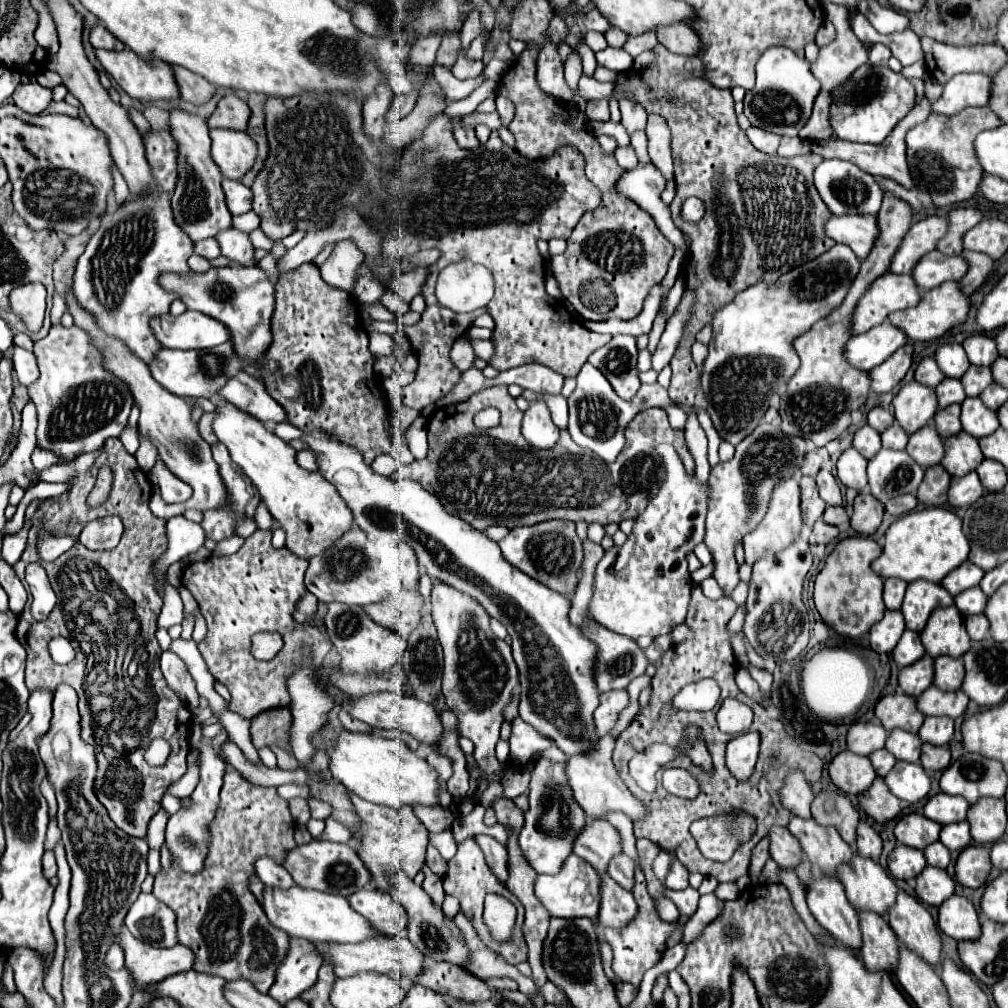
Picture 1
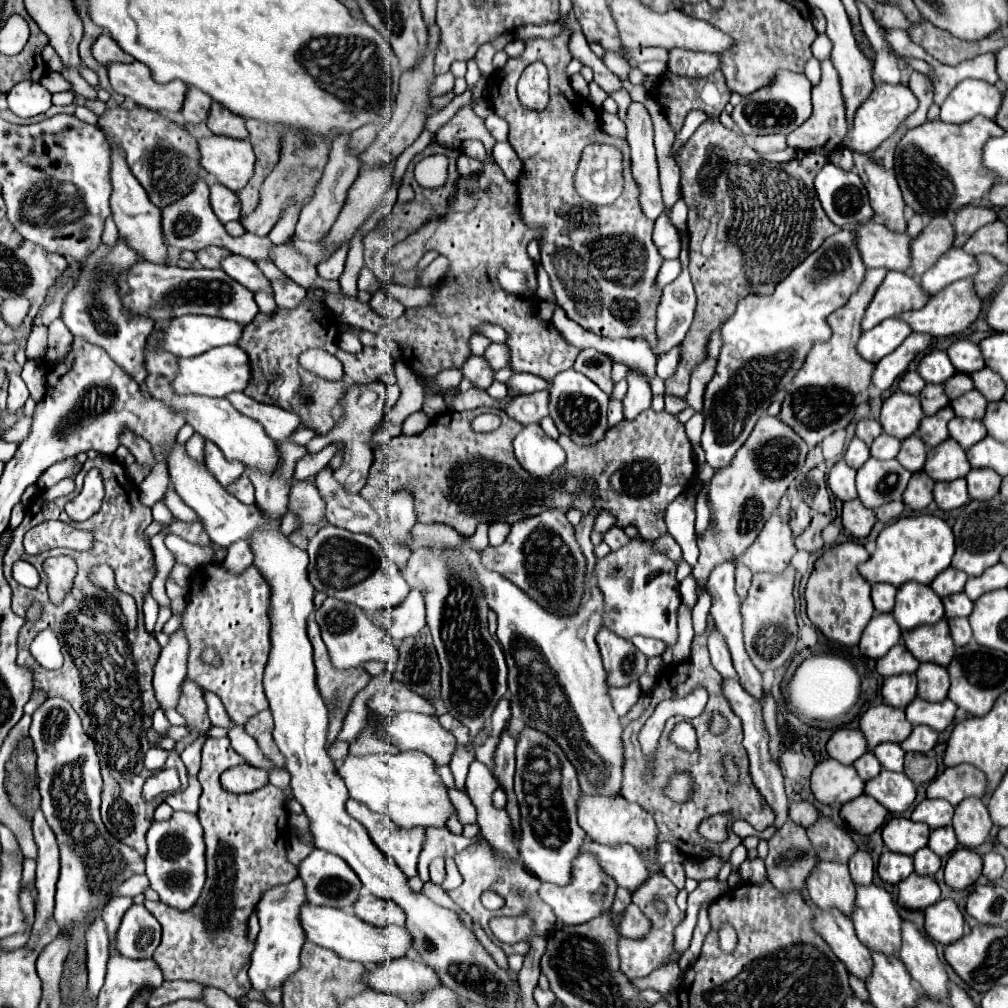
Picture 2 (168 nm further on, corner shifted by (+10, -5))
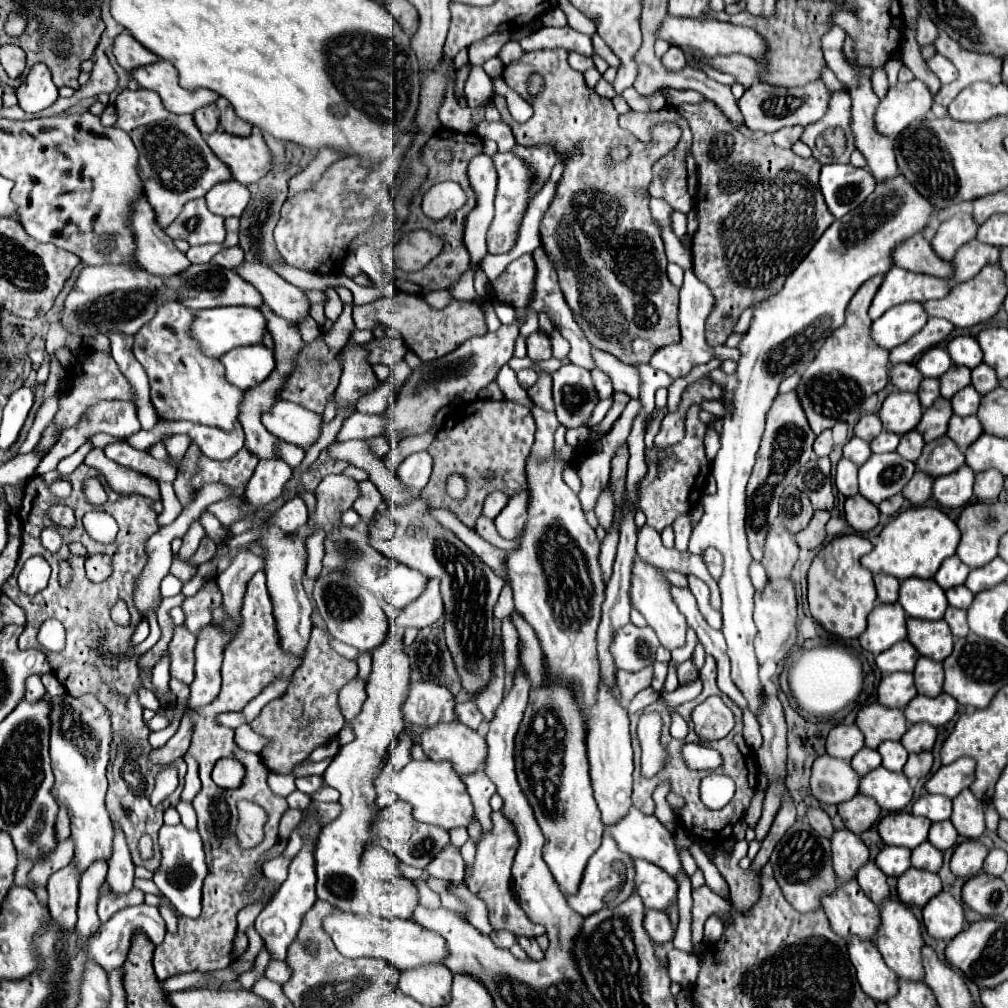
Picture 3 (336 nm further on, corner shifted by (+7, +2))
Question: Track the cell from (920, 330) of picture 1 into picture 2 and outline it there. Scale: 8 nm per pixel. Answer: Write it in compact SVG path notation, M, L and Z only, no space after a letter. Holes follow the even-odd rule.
M966 278L966 280L958 280L958 282L950 284L948 288L940 290L938 294L930 296L930 300L924 308L912 310L912 312L902 312L898 318L908 322L912 332L922 332L922 334L930 334L930 336L952 336L952 334L966 330L980 314L980 308L982 308L982 300L972 292L972 280Z

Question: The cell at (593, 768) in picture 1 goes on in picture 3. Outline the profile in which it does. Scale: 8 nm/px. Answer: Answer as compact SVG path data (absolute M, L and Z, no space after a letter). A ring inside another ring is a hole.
M631 807L631 811L613 827L607 827L607 833L617 841L619 849L631 855L633 859L643 859L649 863L655 863L663 871L667 871L671 877L677 877L683 873L683 865L673 841L673 835L667 831L667 827L655 817L655 815L643 815L639 809Z

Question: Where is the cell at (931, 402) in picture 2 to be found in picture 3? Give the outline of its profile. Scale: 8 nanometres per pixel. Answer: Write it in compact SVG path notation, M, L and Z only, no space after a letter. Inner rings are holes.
M923 379L923 385L919 385L919 401L921 407L927 409L933 405L933 401L939 397L939 381L937 379Z

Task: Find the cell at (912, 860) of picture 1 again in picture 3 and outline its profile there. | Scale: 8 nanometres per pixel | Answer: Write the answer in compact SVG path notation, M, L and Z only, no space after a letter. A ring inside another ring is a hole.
M883 847L875 863L887 877L899 877L911 867L911 851L905 847Z

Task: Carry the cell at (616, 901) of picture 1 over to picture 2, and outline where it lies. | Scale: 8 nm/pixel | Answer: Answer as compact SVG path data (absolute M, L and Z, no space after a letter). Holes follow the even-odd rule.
M630 904L622 914L616 916L616 930L624 938L640 938L648 932L650 920L640 912L636 904Z

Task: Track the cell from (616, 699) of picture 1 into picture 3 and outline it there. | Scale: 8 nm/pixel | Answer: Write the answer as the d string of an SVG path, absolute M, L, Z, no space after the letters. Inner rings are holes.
M649 665L647 669L635 671L635 673L627 673L627 671L617 671L617 685L623 697L623 707L629 705L629 701L645 687L651 685L651 677L653 677L653 665Z

